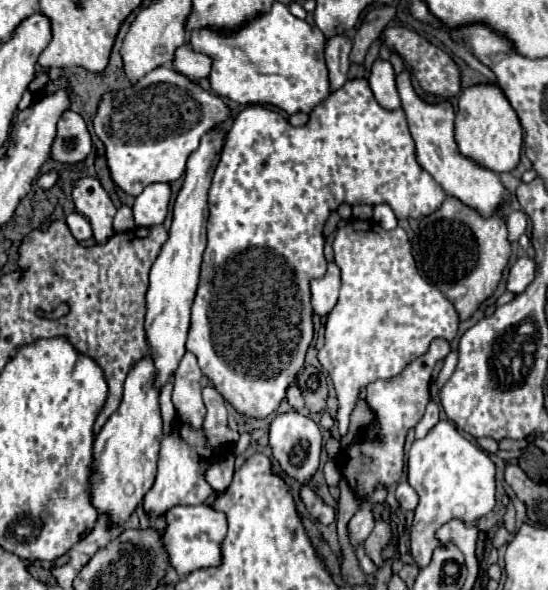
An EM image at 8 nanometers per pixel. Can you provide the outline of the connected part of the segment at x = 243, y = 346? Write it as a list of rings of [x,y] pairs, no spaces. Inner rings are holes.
[[[349,79],[341,89],[333,91],[323,103],[319,103],[311,115],[307,125],[301,127],[293,127],[287,123],[287,119],[277,113],[271,111],[263,105],[249,105],[245,107],[233,121],[233,127],[227,133],[225,139],[225,147],[219,159],[219,165],[215,169],[213,175],[213,183],[209,189],[209,223],[207,223],[207,249],[203,255],[203,263],[201,263],[201,281],[197,287],[197,295],[193,301],[193,311],[191,311],[191,327],[189,327],[189,337],[187,337],[187,351],[191,351],[197,361],[199,367],[203,371],[203,375],[207,379],[213,381],[215,389],[243,415],[247,417],[269,417],[281,403],[281,399],[285,397],[285,391],[289,387],[289,383],[295,379],[295,375],[299,373],[299,369],[305,363],[305,353],[311,345],[313,339],[313,307],[311,307],[311,281],[323,277],[323,273],[327,271],[327,261],[323,257],[323,225],[329,219],[329,215],[343,203],[347,205],[379,205],[379,203],[387,203],[393,213],[397,215],[397,219],[421,219],[427,217],[431,213],[435,213],[435,209],[439,209],[439,205],[443,203],[447,195],[443,193],[441,185],[425,171],[419,167],[417,159],[415,159],[415,145],[411,139],[411,133],[407,129],[407,119],[405,113],[401,109],[383,109],[375,97],[373,91],[367,83],[367,79]]]

